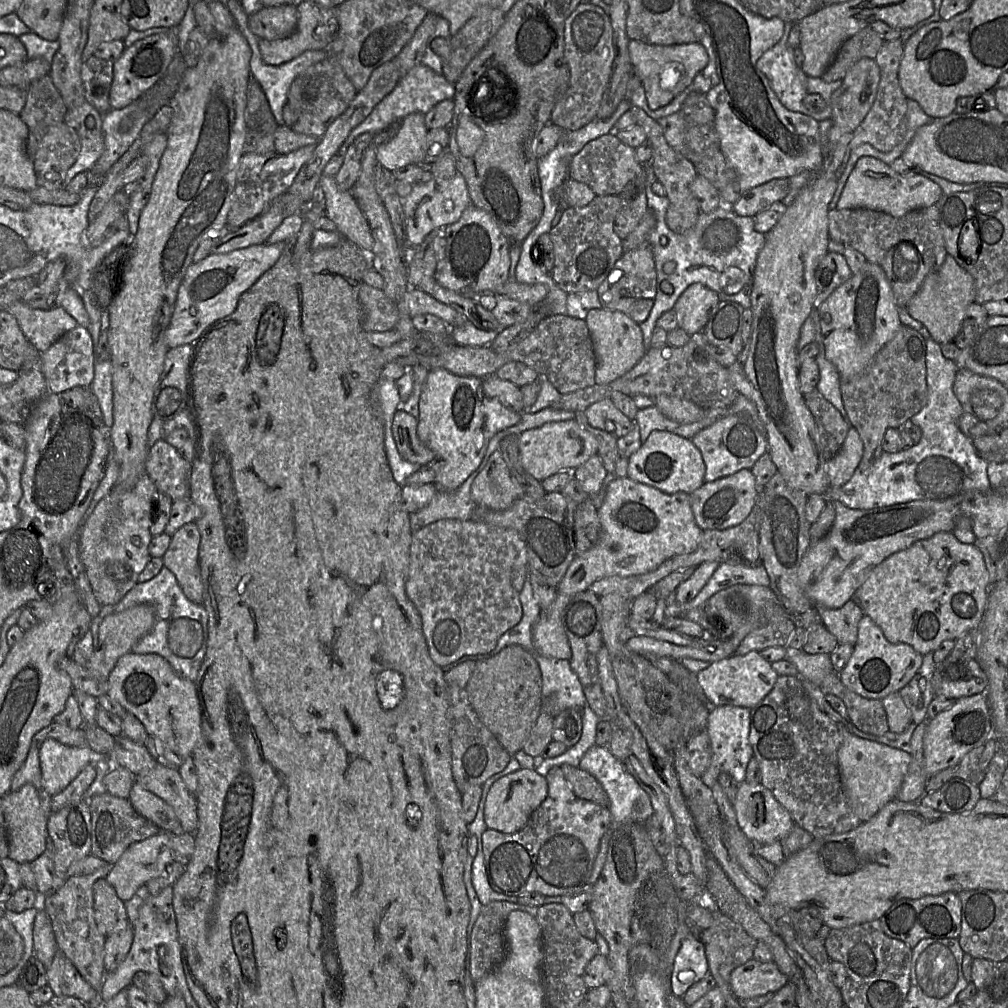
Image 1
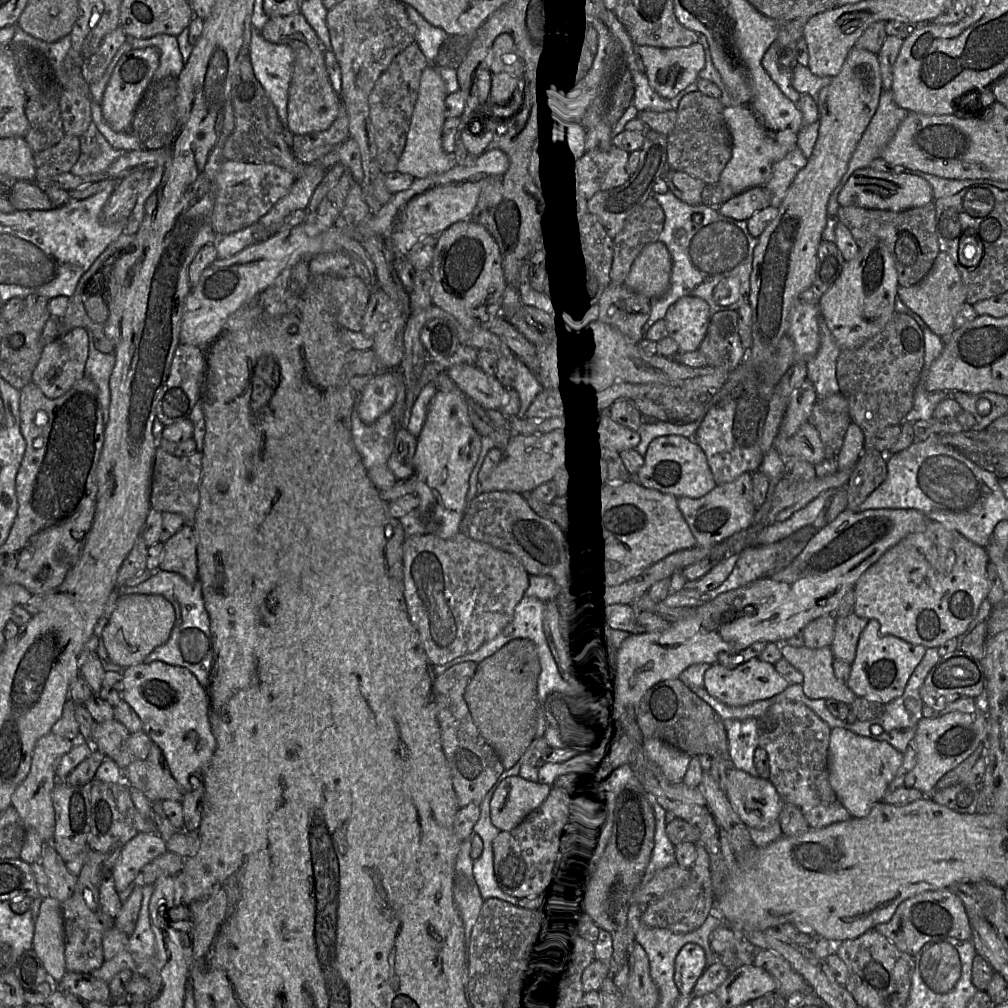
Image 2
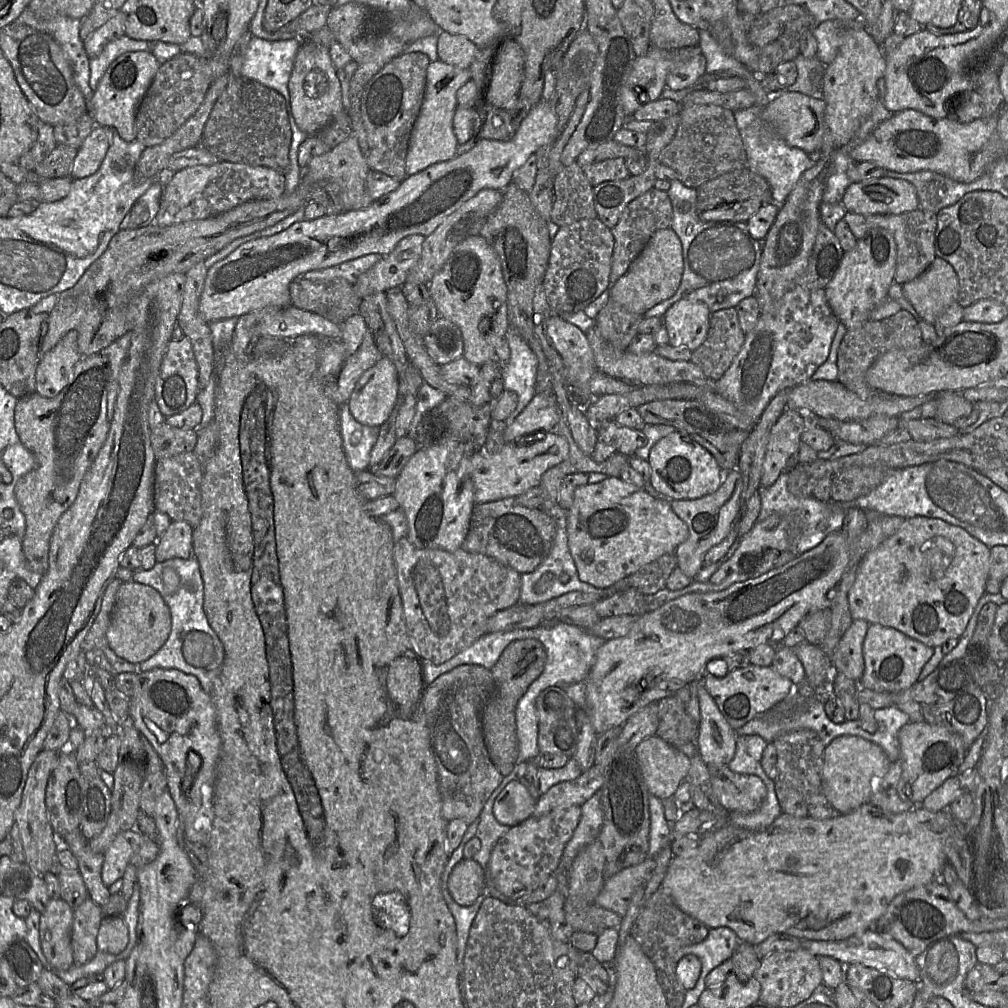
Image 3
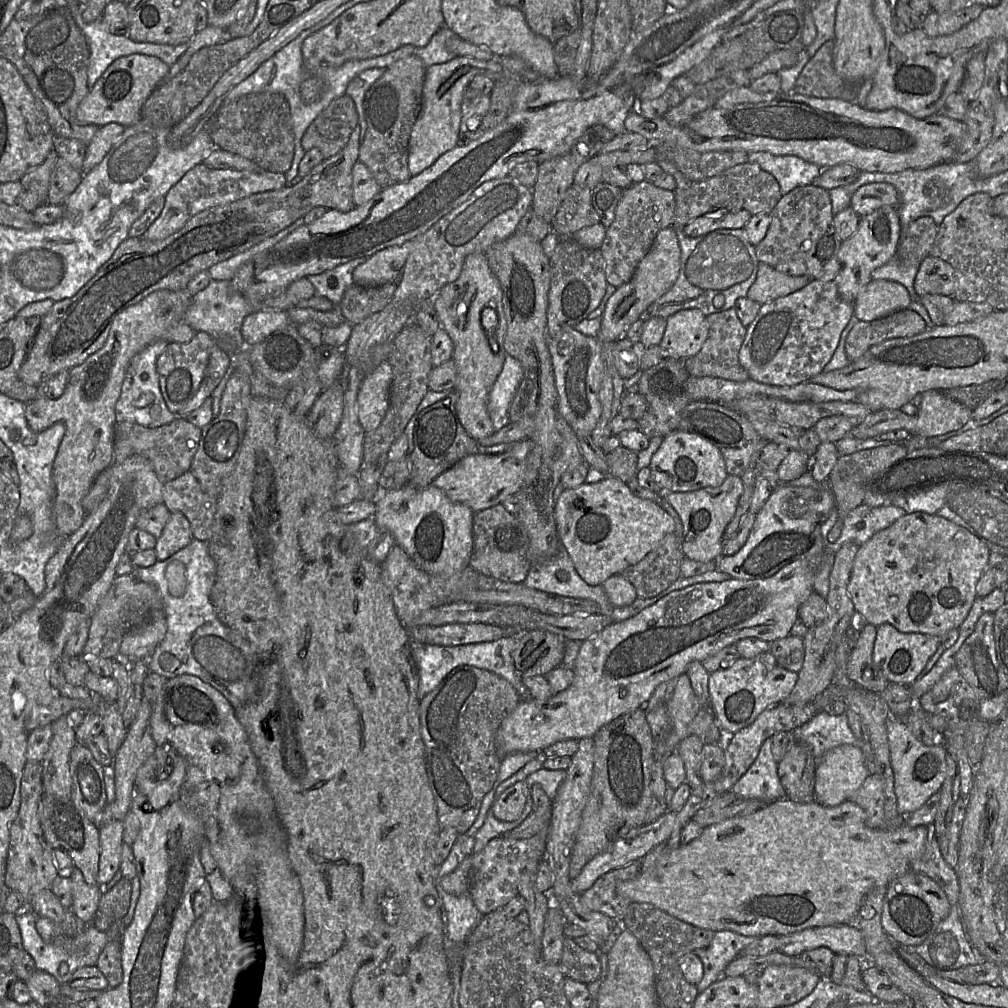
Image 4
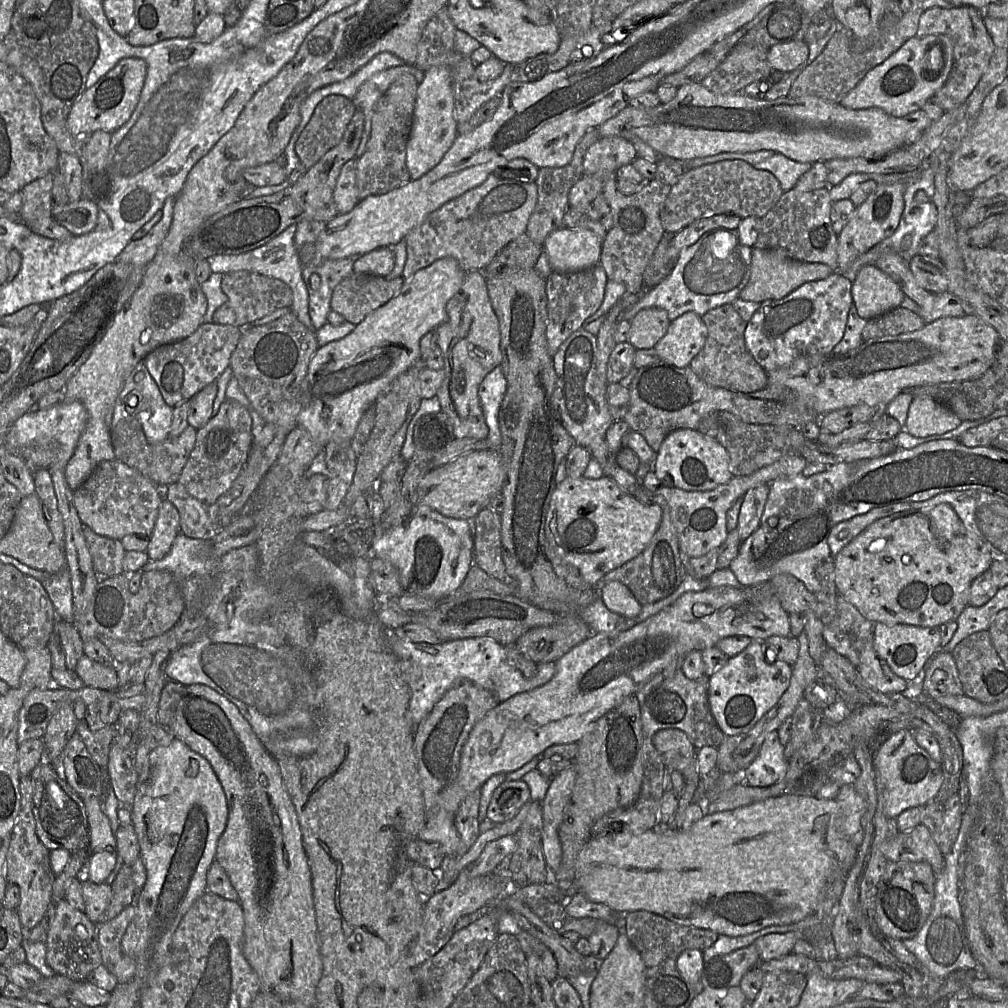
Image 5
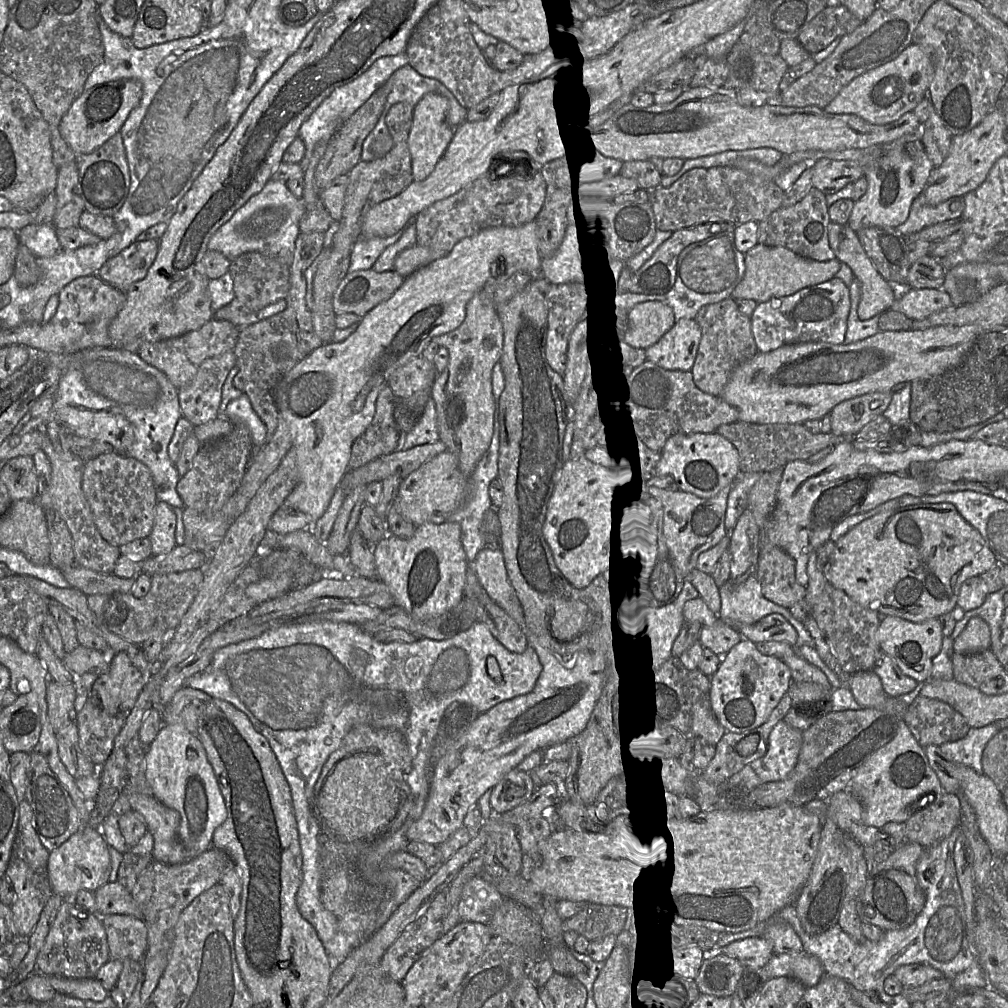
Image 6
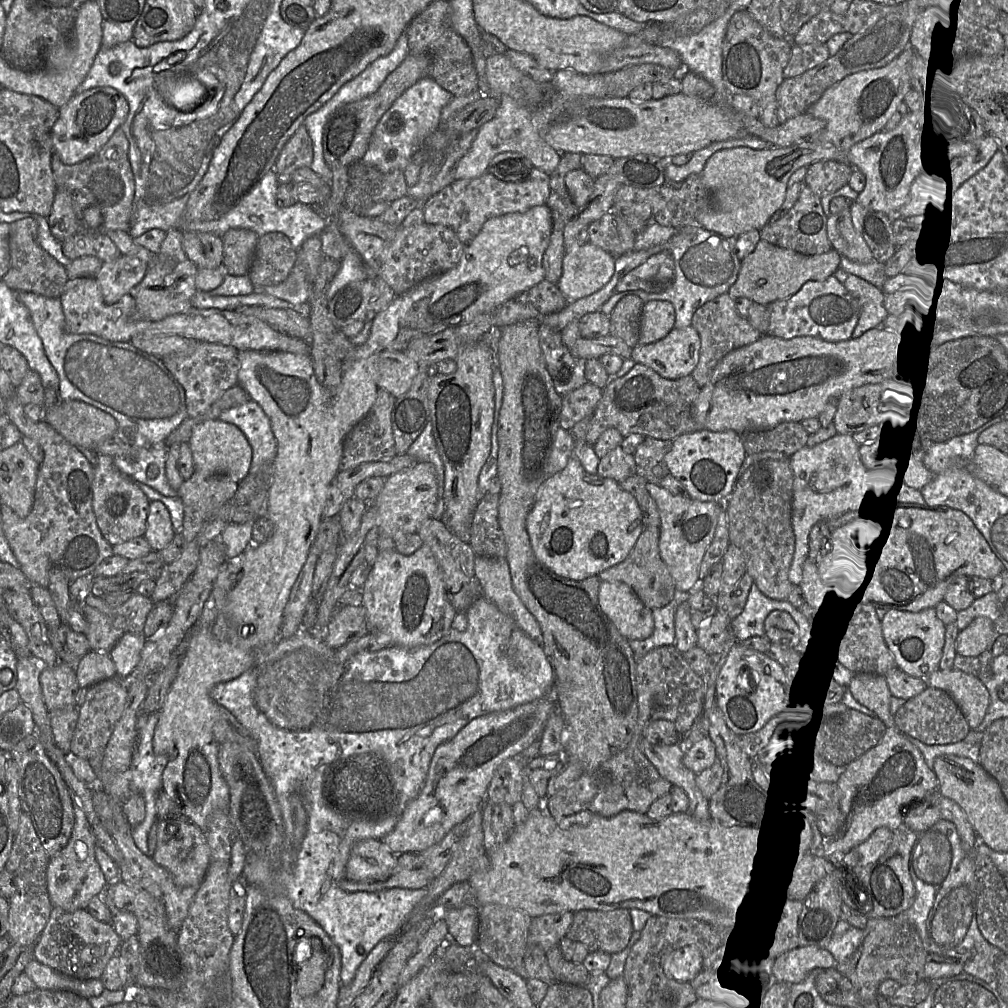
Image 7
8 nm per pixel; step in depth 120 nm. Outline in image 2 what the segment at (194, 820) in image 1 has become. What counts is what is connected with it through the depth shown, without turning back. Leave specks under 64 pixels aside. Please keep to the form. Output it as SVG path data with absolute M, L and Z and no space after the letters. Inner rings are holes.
M154 743L145 759L131 762L123 771L130 787L140 790L151 802L180 801L184 792L172 776L161 749Z

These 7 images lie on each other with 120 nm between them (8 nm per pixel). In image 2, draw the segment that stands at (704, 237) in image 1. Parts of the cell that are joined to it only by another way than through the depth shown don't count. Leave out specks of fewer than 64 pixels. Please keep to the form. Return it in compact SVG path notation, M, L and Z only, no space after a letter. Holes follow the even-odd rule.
M670 190L661 194L653 191L652 196L661 205L665 214L664 227L659 235L659 241L666 245L671 255L672 270L669 290L662 297L651 301L651 312L643 326L643 336L655 321L665 318L670 305L683 296L702 298L709 304L712 314L722 310L738 310L742 304L749 302L750 275L753 268L754 250L759 239L750 234L747 220L735 220L723 216L716 207L687 204Z

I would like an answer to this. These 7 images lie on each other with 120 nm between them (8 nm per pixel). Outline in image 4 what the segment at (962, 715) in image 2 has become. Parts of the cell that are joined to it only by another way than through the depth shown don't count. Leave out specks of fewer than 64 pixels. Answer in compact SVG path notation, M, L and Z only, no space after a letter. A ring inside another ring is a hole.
M889 716L886 727L897 809L902 815L907 815L940 790L946 775L947 749L942 742L924 745L912 734L907 723L899 718Z

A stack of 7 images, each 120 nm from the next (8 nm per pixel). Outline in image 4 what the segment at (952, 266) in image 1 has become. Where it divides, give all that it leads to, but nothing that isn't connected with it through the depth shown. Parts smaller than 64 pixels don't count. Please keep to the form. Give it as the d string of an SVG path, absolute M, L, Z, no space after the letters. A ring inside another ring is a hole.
M926 257L917 271L914 289L918 297L937 294L952 297L957 285L953 267L938 257Z

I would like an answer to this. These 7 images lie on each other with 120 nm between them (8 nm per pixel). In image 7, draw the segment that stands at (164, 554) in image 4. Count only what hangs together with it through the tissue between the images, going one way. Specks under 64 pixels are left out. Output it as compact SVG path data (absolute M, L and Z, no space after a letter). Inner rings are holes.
M158 500L150 501L144 538L151 548L153 550L164 549L172 542L176 534L166 505Z

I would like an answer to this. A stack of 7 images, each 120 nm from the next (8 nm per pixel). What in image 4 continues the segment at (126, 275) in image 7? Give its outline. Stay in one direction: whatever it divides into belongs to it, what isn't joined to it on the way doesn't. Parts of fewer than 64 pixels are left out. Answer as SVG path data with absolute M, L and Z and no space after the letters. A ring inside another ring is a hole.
M196 165L189 170L165 195L164 208L160 216L142 235L149 240L162 240L180 230L194 215L216 206L222 206L250 195L282 189L286 186L283 173L273 171L239 171L234 169L215 169Z

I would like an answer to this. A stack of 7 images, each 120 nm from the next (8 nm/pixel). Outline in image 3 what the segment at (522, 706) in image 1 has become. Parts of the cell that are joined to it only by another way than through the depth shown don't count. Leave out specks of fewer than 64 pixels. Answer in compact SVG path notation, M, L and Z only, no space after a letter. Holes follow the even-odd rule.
M534 638L512 641L490 670L495 683L495 695L482 712L482 728L490 759L503 776L512 772L518 757L518 738L515 709L529 686L542 673L546 663L546 650Z

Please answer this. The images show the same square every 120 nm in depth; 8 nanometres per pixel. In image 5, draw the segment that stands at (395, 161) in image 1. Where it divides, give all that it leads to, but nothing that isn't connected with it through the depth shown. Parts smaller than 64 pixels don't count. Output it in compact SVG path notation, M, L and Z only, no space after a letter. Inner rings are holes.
M435 66L423 72L413 112L413 122L406 147L406 165L412 180L432 170L454 143L458 132L454 116L451 73L446 66Z

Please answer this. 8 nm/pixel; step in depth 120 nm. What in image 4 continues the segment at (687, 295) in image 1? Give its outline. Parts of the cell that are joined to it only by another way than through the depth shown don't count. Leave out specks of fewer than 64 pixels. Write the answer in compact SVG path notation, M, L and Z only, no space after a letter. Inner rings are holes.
M697 308L679 310L670 315L666 321L666 329L659 344L661 347L675 352L681 359L694 356L700 351L702 345L708 337L708 324L706 315L704 315L701 310Z

